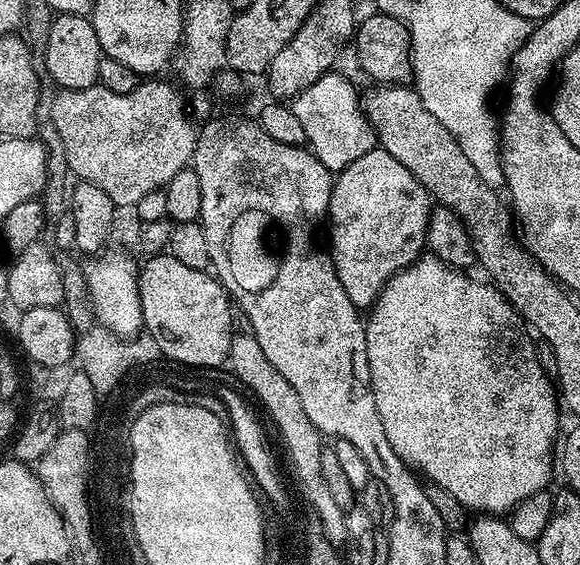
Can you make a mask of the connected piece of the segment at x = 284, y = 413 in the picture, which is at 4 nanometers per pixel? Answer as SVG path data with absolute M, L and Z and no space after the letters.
M243 316L238 317L235 326L238 331L243 330L245 334L237 332L233 335L229 349L228 369L233 369L234 376L261 401L262 408L269 413L274 428L281 433L281 442L285 445L285 454L289 457L290 464L293 465L293 474L301 485L300 497L310 501L312 513L321 522L326 539L334 544L341 544L349 534L349 526L345 523L346 511L341 510L339 504L335 504L331 491L327 488L327 480L323 478L321 459L323 435L315 428L315 424L311 424L307 412L303 412L303 403L299 400L295 388L291 388L291 384L283 380L279 368L275 368L275 364L271 364L271 360L263 356L263 348L259 348L257 337L251 332L245 332L249 330L247 319Z

